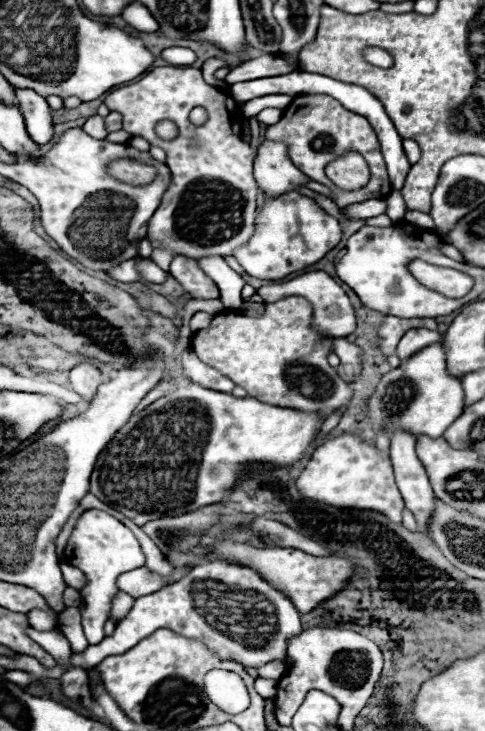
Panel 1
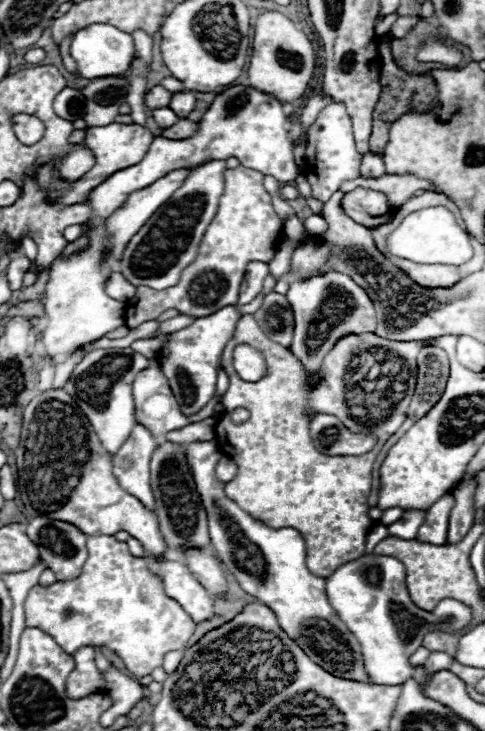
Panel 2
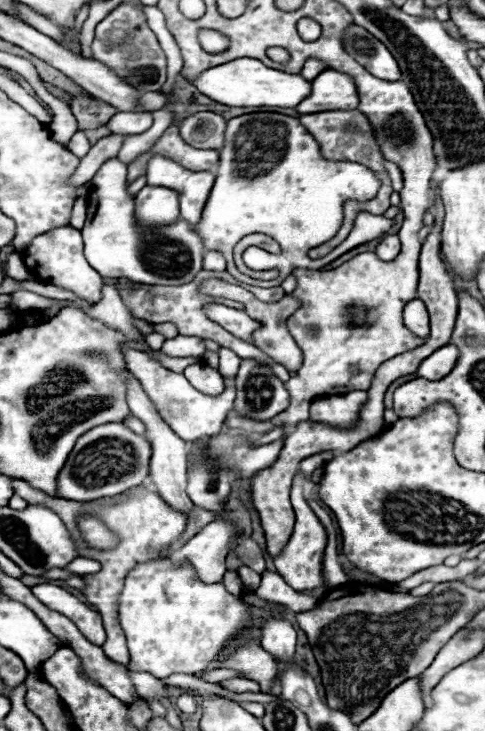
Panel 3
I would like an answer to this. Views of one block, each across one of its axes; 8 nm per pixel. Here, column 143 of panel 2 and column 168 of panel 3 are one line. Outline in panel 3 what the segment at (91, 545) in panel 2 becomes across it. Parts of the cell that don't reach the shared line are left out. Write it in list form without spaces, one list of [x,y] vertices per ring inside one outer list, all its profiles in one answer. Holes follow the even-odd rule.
[[[170,558],[162,560],[148,560],[146,564],[138,564],[132,572],[124,578],[124,590],[120,594],[120,624],[128,638],[130,650],[130,672],[150,672],[156,678],[166,678],[170,674],[196,674],[208,668],[214,662],[224,646],[250,630],[252,612],[250,604],[246,604],[240,596],[230,594],[224,588],[224,582],[218,584],[204,584],[198,578],[198,572],[192,564],[176,566]]]

